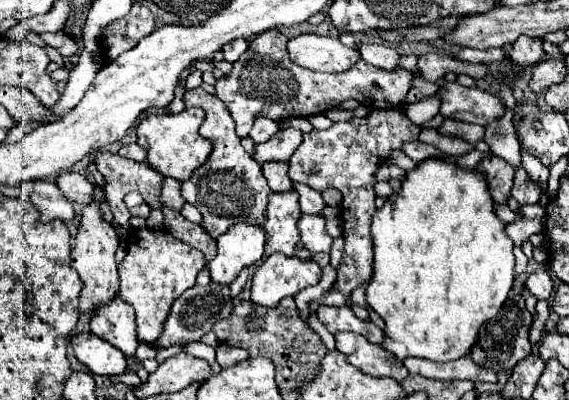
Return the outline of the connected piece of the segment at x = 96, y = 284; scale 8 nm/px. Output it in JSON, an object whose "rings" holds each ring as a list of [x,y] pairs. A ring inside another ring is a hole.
{"rings":[[[93,203],[83,209],[81,225],[71,249],[71,267],[79,273],[81,281],[85,283],[81,291],[81,303],[79,303],[79,313],[95,311],[107,303],[113,301],[113,297],[119,291],[119,273],[117,273],[117,263],[115,263],[115,251],[119,247],[119,237],[113,231],[113,227],[101,219],[99,205]]]}

